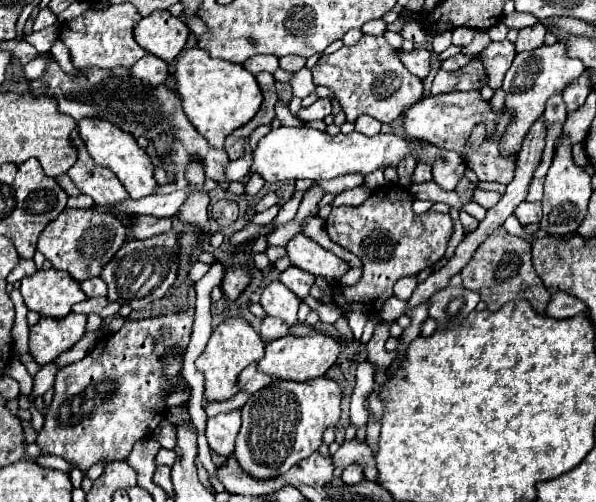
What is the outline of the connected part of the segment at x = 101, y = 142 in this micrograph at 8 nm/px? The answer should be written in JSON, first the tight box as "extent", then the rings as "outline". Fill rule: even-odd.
{"extent":[77,120,157,200],"outline":[[[81,120],[77,126],[79,126],[79,132],[81,132],[81,136],[87,144],[87,150],[91,154],[91,158],[95,160],[95,164],[113,170],[113,174],[121,180],[121,184],[129,192],[129,198],[137,200],[141,196],[155,194],[157,182],[153,178],[151,158],[145,154],[145,150],[141,150],[137,146],[133,136],[127,136],[125,132],[121,132],[113,124],[107,124],[105,120]]]}

